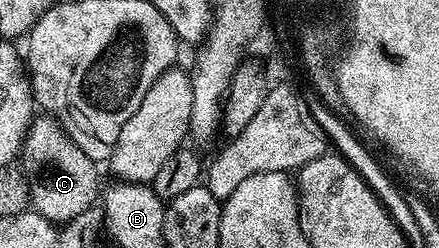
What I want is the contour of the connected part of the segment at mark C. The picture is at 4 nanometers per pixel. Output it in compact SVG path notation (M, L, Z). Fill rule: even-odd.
M50 115L36 116L27 128L27 134L23 136L21 169L26 174L28 187L31 189L30 204L35 212L47 220L56 223L71 221L100 200L101 184L99 185L99 173L95 170L98 169L96 162L91 161L89 155L85 155L81 147L77 147L77 143L73 143L66 129L62 129L58 121Z

